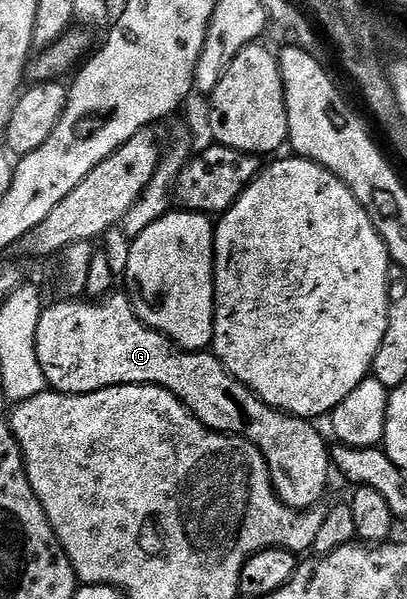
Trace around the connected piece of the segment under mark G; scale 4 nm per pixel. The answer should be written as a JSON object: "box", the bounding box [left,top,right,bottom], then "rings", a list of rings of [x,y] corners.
{"box":[38,291,334,511],"rings":[[[113,291],[107,297],[99,299],[68,300],[72,301],[49,304],[38,319],[38,363],[42,363],[42,375],[46,375],[49,390],[82,395],[102,391],[112,385],[158,385],[161,389],[169,389],[206,428],[233,437],[242,437],[254,447],[258,447],[268,464],[276,493],[292,509],[308,511],[319,506],[316,504],[323,499],[324,492],[328,489],[328,476],[334,473],[334,466],[329,442],[324,442],[323,435],[312,426],[315,424],[311,420],[292,417],[278,409],[271,409],[238,379],[231,377],[224,370],[222,362],[211,352],[176,348],[167,337],[140,322],[127,292]]]}

